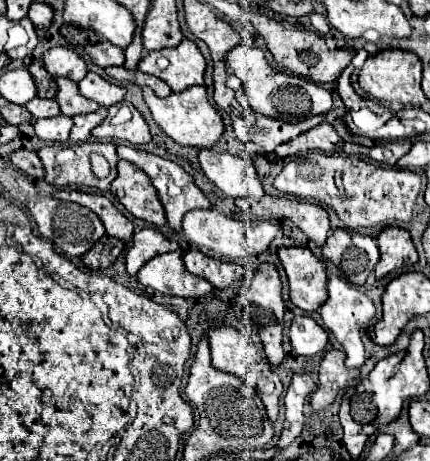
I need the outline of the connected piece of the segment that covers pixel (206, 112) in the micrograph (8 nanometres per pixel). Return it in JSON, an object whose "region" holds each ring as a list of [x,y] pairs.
{"region":[[[195,85],[189,87],[183,93],[171,93],[169,97],[161,99],[153,93],[151,87],[143,87],[143,99],[149,105],[149,111],[155,119],[155,123],[177,143],[181,145],[193,145],[193,147],[203,147],[203,149],[211,149],[213,143],[219,141],[225,125],[221,115],[217,113],[217,109],[207,101],[207,93],[203,87]]]}

